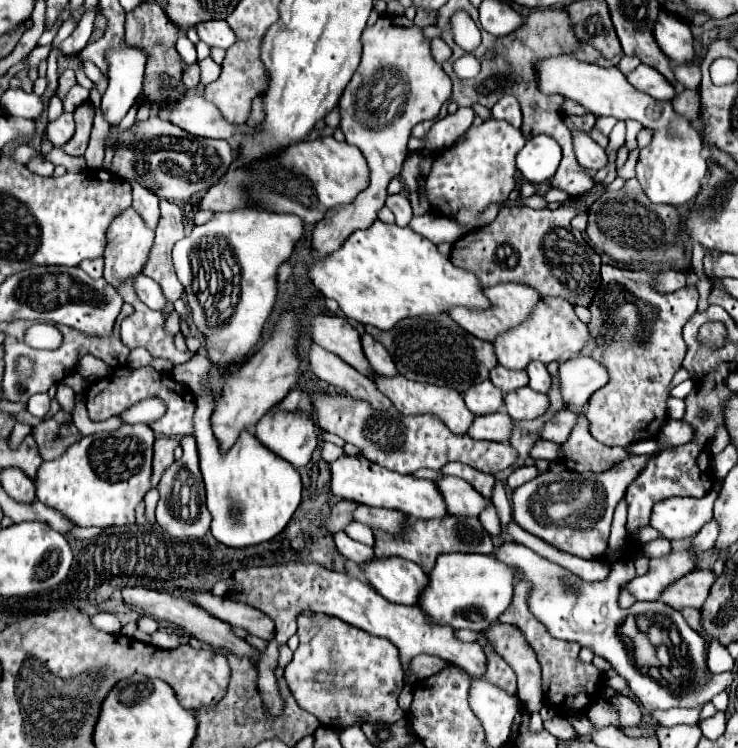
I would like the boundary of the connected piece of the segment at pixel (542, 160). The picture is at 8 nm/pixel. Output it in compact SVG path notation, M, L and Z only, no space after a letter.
M537 135L525 143L517 155L517 169L531 183L547 181L555 175L561 161L561 147L553 137Z

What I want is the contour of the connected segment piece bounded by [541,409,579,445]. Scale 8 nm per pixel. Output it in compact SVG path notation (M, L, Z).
M563 409L563 411L559 411L547 425L545 425L545 429L543 429L543 439L547 439L547 441L553 441L553 443L565 443L567 439L569 439L569 433L571 433L571 429L573 429L573 425L575 425L575 421L577 421L577 413L575 411L571 411L571 409Z

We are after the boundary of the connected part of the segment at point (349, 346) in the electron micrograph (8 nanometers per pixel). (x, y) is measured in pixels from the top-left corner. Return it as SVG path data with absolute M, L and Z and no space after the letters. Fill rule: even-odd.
M317 315L317 317L309 319L307 327L317 345L321 345L323 349L329 349L329 353L341 357L347 365L353 365L353 369L357 369L359 373L369 375L371 379L379 377L363 355L361 337L359 337L357 329L351 327L343 317Z

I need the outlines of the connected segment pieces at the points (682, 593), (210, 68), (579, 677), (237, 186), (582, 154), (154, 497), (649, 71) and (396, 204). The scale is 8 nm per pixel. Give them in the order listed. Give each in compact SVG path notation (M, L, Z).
M697 569L679 581L675 581L671 587L667 587L659 601L671 605L673 609L683 609L683 607L695 607L699 609L703 601L709 595L711 585L715 583L717 575L711 569Z
M211 57L199 61L199 67L201 67L201 83L203 83L203 85L213 83L213 79L217 79L219 73L221 73L221 67L219 67Z
M519 581L515 585L515 595L513 595L509 609L501 615L501 623L515 625L523 633L523 637L531 645L531 649L535 651L537 661L541 665L541 673L543 673L545 705L561 707L561 709L573 711L573 713L585 713L589 709L589 705L597 699L597 691L603 687L603 675L593 663L579 661L581 645L549 637L549 631L545 631L545 625L541 625L533 617L533 613L529 613L529 605L525 601L527 595L529 595L529 585Z
M333 137L301 141L289 145L281 155L267 157L247 169L229 169L199 201L201 211L231 211L249 201L261 203L271 211L293 213L307 225L319 223L337 205L351 203L369 185L369 169L357 147L339 143Z
M575 131L575 133L573 133L573 147L575 147L577 161L581 163L583 169L595 173L595 171L607 167L609 161L607 161L607 157L605 157L605 151L603 151L587 133Z
M153 487L153 489L145 495L143 501L145 501L145 513L147 513L149 521L155 523L155 505L157 505L157 501L159 501L159 491L157 491L157 487Z
M643 63L627 75L627 81L631 81L633 87L649 93L655 99L673 99L675 95L675 87L659 71Z
M389 195L387 201L385 201L385 205L393 211L395 223L399 227L407 227L409 225L409 221L411 221L413 215L411 215L411 205L409 205L409 201L403 195Z

